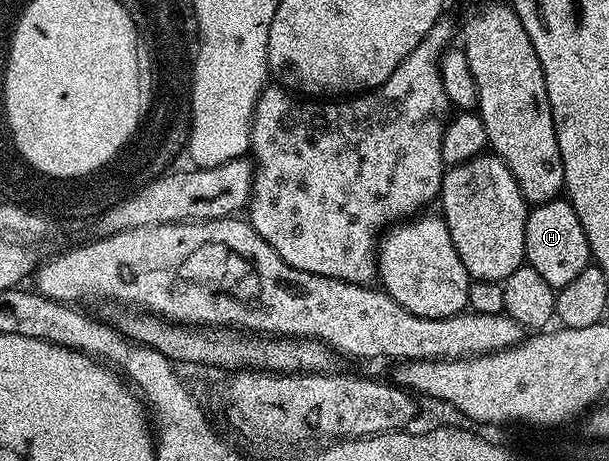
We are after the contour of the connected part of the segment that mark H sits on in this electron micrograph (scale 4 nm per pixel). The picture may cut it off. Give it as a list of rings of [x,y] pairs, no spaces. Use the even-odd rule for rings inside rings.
[[[565,197],[529,208],[524,229],[524,249],[525,262],[536,269],[536,273],[540,273],[540,277],[544,277],[544,281],[548,281],[548,285],[555,289],[568,285],[568,281],[573,281],[579,273],[584,273],[584,269],[592,263],[584,225],[580,225],[576,209],[572,209],[570,200]]]

